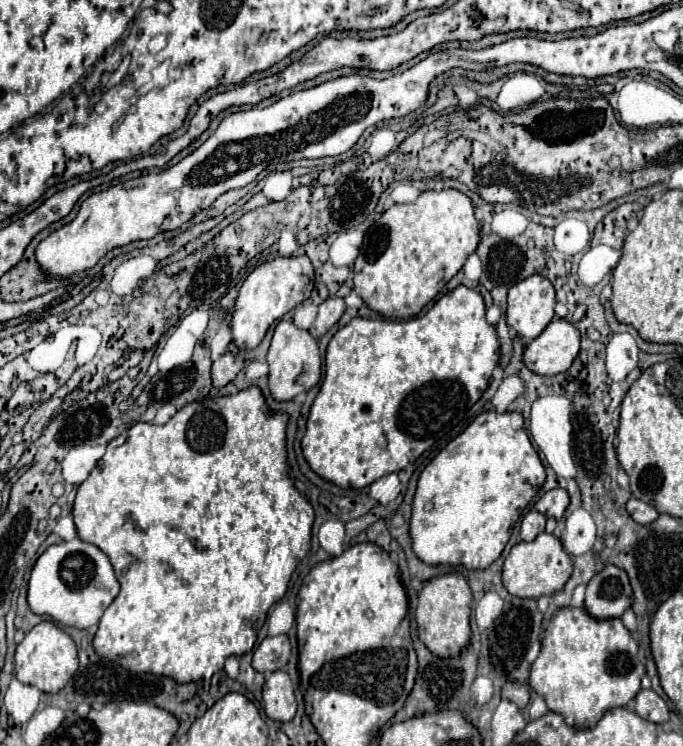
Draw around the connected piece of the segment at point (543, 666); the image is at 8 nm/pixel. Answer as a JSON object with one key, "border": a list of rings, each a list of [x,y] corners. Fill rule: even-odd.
{"border":[[[564,607],[550,619],[538,659],[530,667],[530,687],[544,697],[550,711],[556,711],[564,721],[578,729],[594,727],[600,717],[614,707],[624,707],[636,691],[640,691],[640,679],[646,673],[646,667],[638,659],[638,643],[632,633],[624,627],[622,619],[594,619],[584,607]]]}

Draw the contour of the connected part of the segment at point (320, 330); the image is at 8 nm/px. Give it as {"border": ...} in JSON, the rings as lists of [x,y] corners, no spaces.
{"border":[[[330,297],[326,299],[320,307],[318,307],[318,317],[314,321],[314,325],[310,327],[310,333],[320,339],[334,323],[338,323],[338,319],[342,317],[346,305],[344,305],[344,299],[340,297]]]}

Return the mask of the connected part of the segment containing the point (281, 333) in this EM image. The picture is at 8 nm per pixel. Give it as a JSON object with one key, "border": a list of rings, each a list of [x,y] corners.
{"border":[[[280,321],[268,349],[268,367],[268,387],[274,401],[290,401],[296,395],[306,393],[320,381],[322,373],[322,361],[316,339],[308,331],[298,329],[292,321]]]}

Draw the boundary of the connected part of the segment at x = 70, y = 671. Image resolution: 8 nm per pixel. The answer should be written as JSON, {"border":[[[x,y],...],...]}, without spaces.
{"border":[[[52,621],[38,623],[18,643],[14,653],[14,675],[20,683],[34,685],[44,693],[58,693],[70,681],[78,667],[78,651],[68,633],[58,629]]]}

